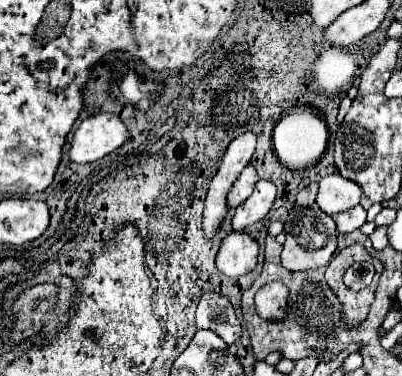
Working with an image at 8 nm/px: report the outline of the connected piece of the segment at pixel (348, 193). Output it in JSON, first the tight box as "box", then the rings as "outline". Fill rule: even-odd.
{"box":[316,171,362,215],"outline":[[[336,171],[336,173],[320,179],[316,203],[324,213],[336,215],[340,211],[346,211],[346,209],[352,209],[354,205],[358,205],[360,195],[362,195],[360,185],[352,183],[352,179],[344,179]]]}

